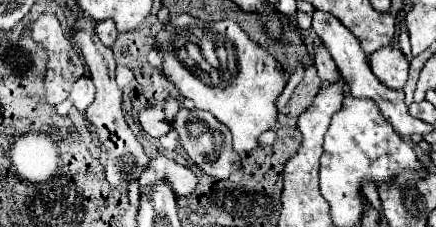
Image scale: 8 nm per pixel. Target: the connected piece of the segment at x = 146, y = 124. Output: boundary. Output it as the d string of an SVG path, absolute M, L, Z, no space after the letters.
M147 107L139 113L139 125L145 133L151 137L163 137L171 131L171 123L167 121L163 109L159 107Z

